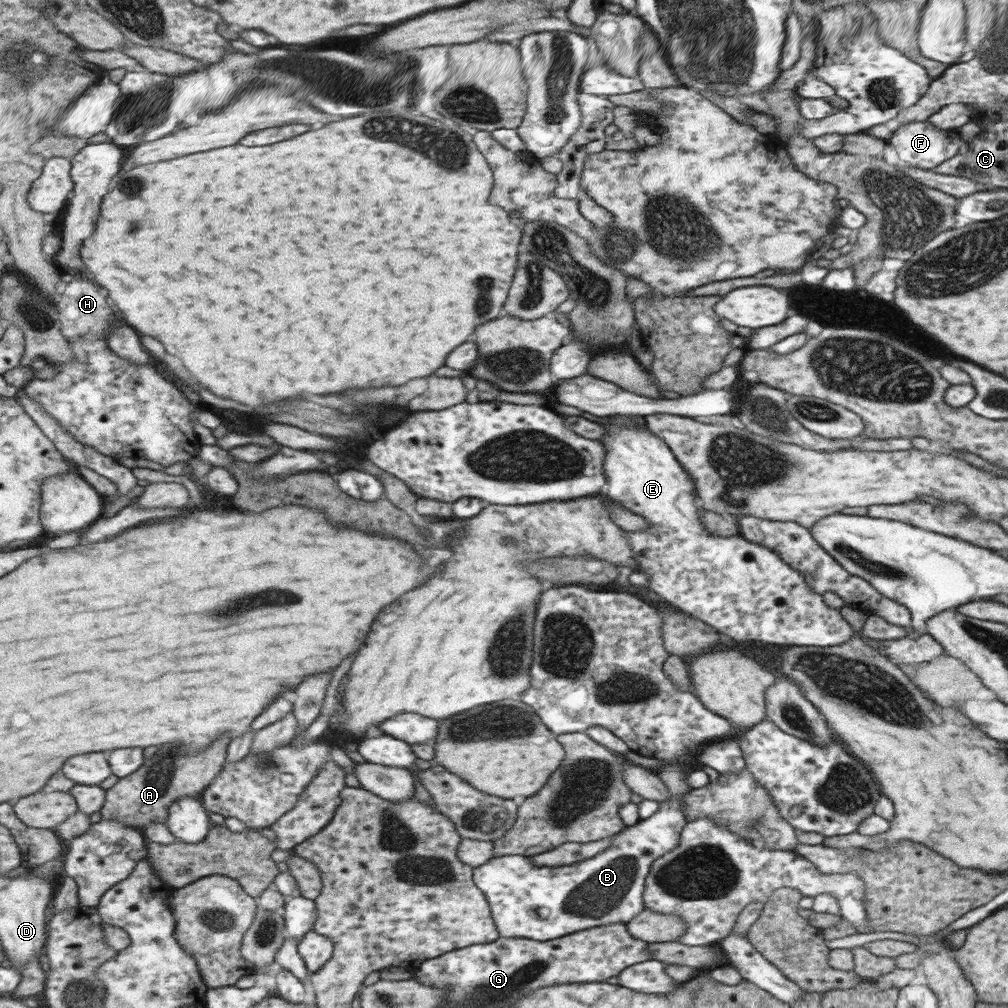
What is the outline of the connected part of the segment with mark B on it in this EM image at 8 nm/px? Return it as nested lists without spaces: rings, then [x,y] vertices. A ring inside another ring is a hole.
[[[684,760],[660,761],[660,770],[656,774],[672,792],[672,800],[662,802],[658,812],[651,817],[640,819],[634,826],[618,832],[614,835],[613,846],[611,844],[604,852],[588,860],[566,867],[536,867],[531,856],[510,855],[493,857],[481,864],[482,866],[478,866],[473,872],[473,880],[489,897],[489,904],[501,937],[548,941],[560,939],[574,932],[586,931],[587,928],[618,922],[628,924],[635,916],[640,915],[645,908],[645,881],[652,871],[653,863],[678,846],[682,828],[687,823],[683,801],[692,789],[689,779],[692,772],[693,766],[689,767]]]

